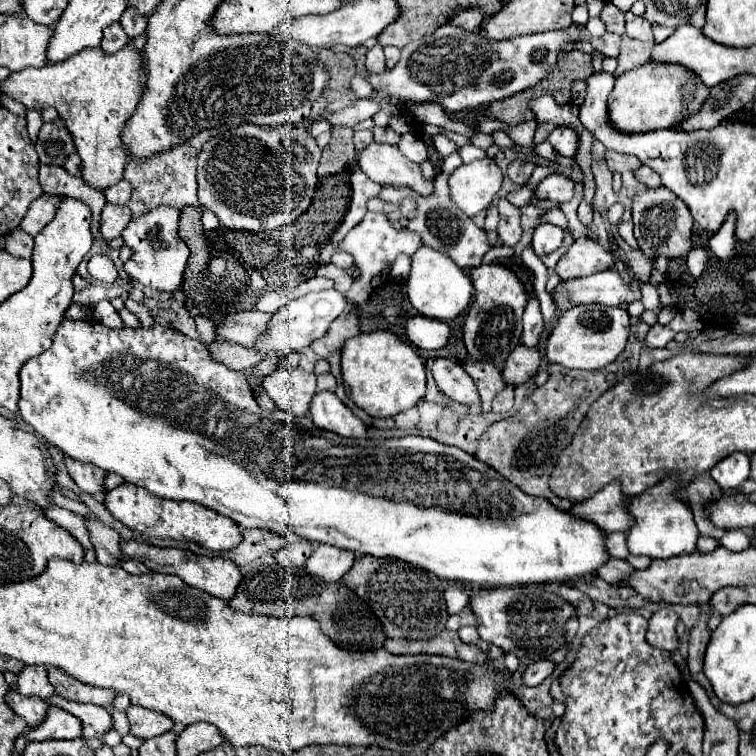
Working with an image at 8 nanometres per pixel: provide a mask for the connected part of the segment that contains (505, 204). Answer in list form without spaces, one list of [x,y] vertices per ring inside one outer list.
[[[506,198],[498,200],[500,210],[500,224],[498,224],[498,236],[502,240],[502,246],[514,248],[522,236],[520,228],[520,208],[512,206]]]

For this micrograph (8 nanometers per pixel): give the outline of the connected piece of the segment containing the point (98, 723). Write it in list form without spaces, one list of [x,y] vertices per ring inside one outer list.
[[[56,694],[50,698],[50,704],[58,706],[58,708],[64,708],[66,712],[74,714],[76,718],[80,718],[82,720],[82,732],[84,732],[86,740],[90,740],[90,738],[102,738],[108,730],[114,728],[114,720],[112,720],[110,712],[104,710],[102,706],[68,702],[68,700],[64,700],[64,698],[56,696]]]

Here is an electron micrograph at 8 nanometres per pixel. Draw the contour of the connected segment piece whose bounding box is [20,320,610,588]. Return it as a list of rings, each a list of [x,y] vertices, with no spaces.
[[[62,320],[54,334],[52,346],[42,352],[40,356],[30,358],[20,368],[20,416],[26,424],[34,428],[34,432],[44,438],[46,444],[56,446],[64,456],[74,460],[82,460],[94,464],[106,472],[114,472],[124,478],[124,482],[150,490],[158,498],[168,500],[190,500],[198,502],[218,514],[232,518],[234,522],[246,528],[264,528],[278,532],[282,536],[296,534],[312,542],[330,544],[336,548],[344,548],[356,554],[370,554],[374,558],[398,558],[402,562],[420,566],[436,574],[442,580],[464,582],[468,586],[518,586],[518,584],[548,584],[548,582],[576,582],[596,576],[596,570],[610,560],[610,552],[606,548],[606,532],[600,530],[594,522],[584,522],[570,512],[558,510],[550,500],[536,498],[524,494],[512,482],[508,482],[502,474],[492,470],[484,462],[476,462],[476,458],[460,448],[438,444],[432,438],[424,436],[404,436],[404,438],[342,438],[334,432],[316,428],[314,422],[304,416],[296,418],[284,410],[266,412],[262,410],[254,394],[248,386],[246,374],[230,370],[218,362],[212,362],[210,352],[198,340],[186,338],[184,334],[174,332],[168,326],[156,324],[150,330],[134,330],[134,328],[120,328],[110,330],[100,322],[88,320]]]

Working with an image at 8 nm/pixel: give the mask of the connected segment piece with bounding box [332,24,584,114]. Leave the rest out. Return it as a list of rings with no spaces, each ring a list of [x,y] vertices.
[[[444,24],[436,28],[434,34],[406,44],[402,48],[398,64],[390,72],[374,76],[366,72],[366,47],[334,46],[332,51],[350,52],[360,72],[366,76],[366,80],[372,84],[376,92],[384,92],[388,96],[412,104],[434,102],[440,104],[448,114],[454,114],[460,110],[474,110],[488,106],[490,102],[504,100],[548,78],[548,74],[556,66],[560,48],[568,44],[574,36],[580,36],[582,28],[584,26],[572,24],[566,30],[516,36],[510,40],[486,40],[476,32],[466,32],[462,28]]]

